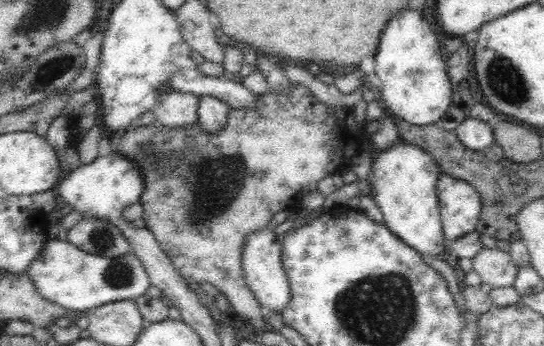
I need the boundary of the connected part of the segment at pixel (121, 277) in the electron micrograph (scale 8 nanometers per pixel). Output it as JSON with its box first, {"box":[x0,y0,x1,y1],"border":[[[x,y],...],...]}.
{"box":[26,238,151,312],"border":[[[57,238],[47,240],[26,273],[45,300],[66,309],[88,312],[107,303],[135,300],[151,286],[147,271],[132,250],[129,255],[113,260],[88,254],[68,241],[63,242]]]}

